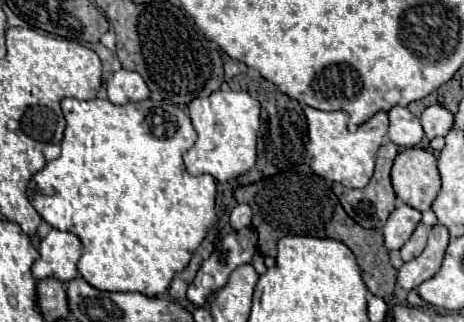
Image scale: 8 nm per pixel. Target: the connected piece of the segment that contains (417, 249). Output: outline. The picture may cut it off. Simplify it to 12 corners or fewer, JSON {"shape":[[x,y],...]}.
{"shape":[[425,224],[415,228],[413,236],[399,250],[403,262],[421,254],[427,244]]}

